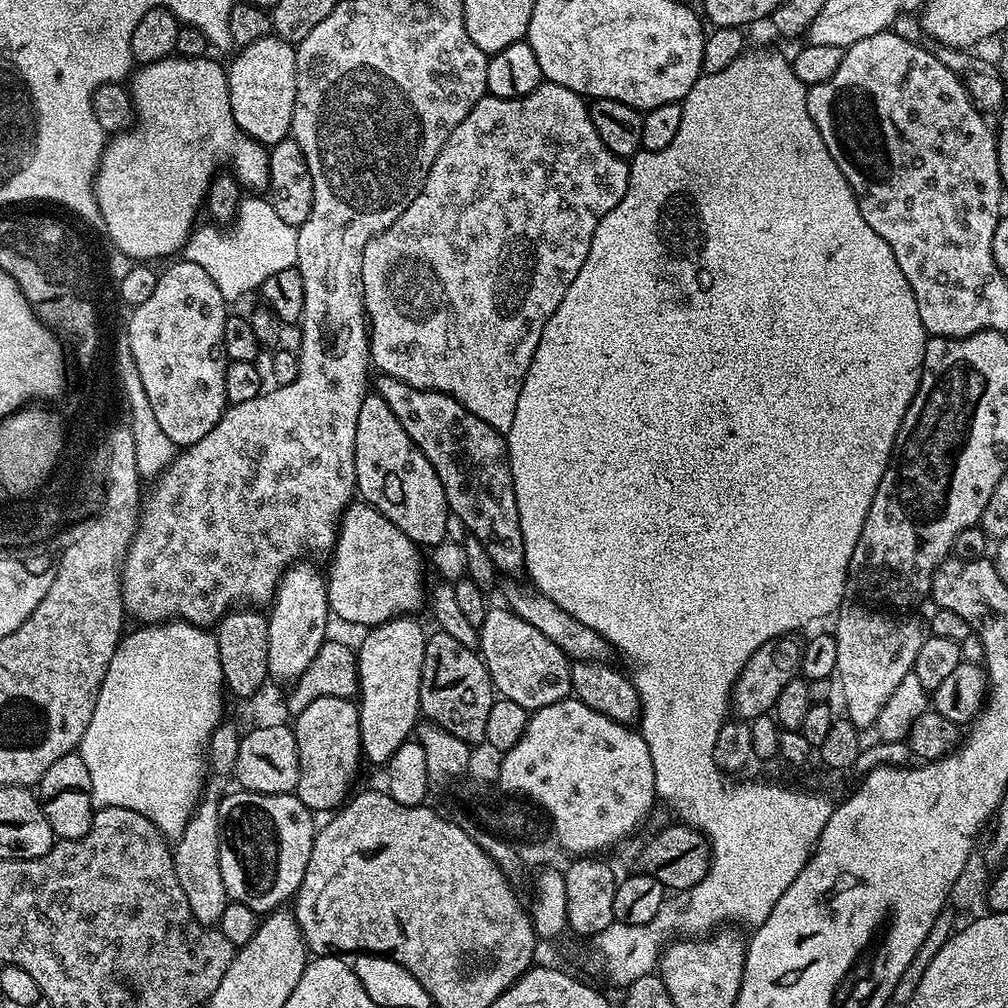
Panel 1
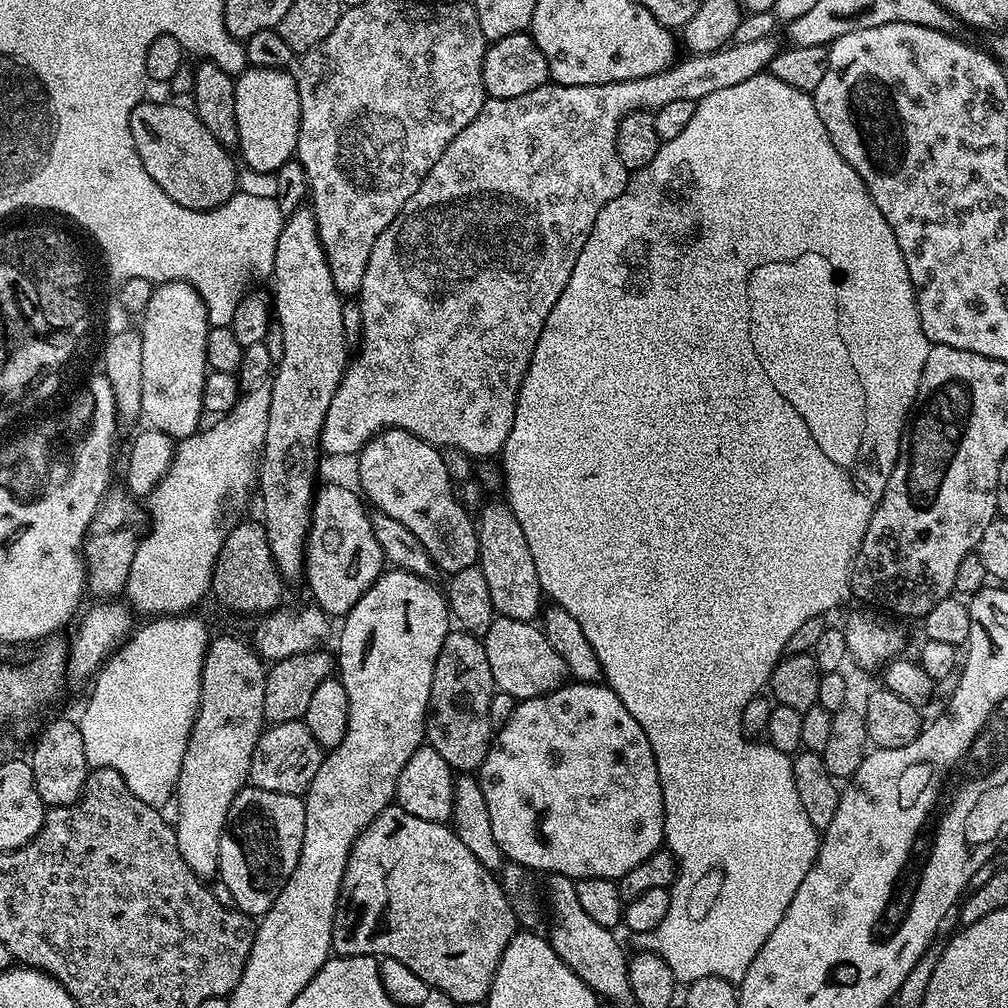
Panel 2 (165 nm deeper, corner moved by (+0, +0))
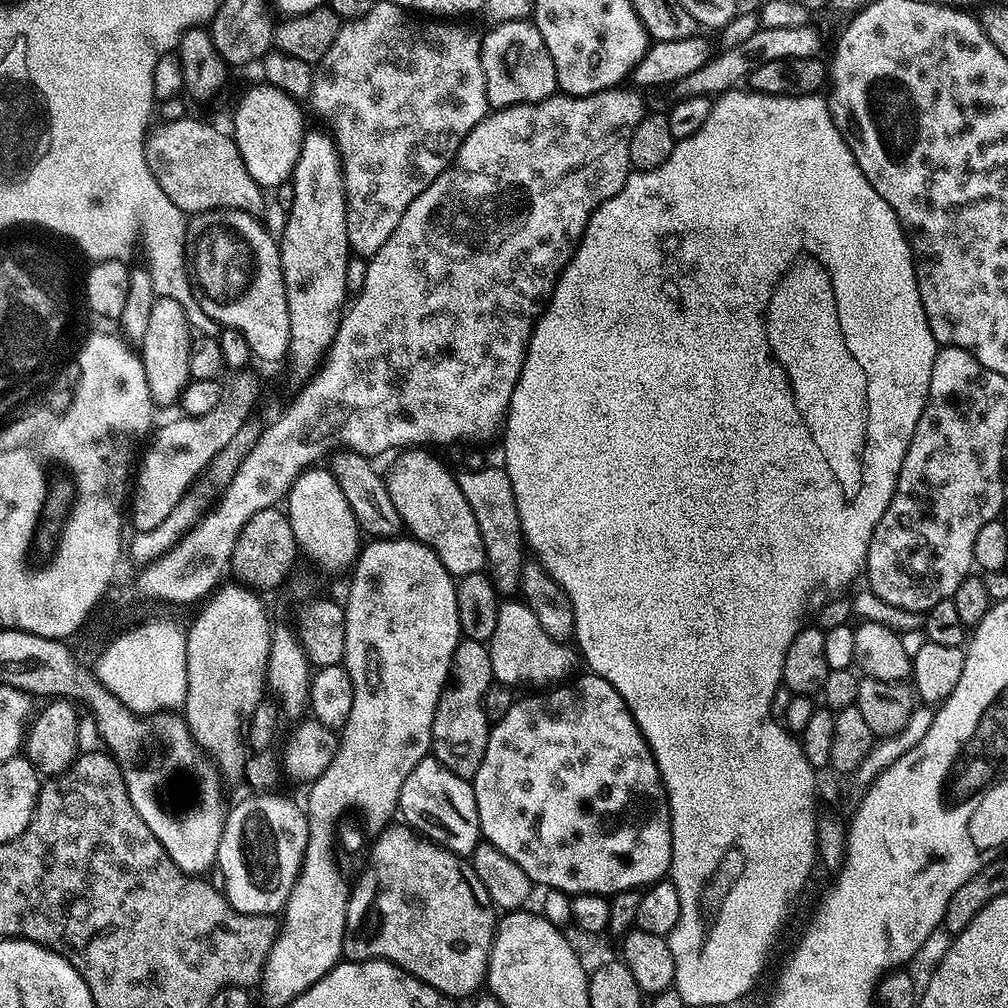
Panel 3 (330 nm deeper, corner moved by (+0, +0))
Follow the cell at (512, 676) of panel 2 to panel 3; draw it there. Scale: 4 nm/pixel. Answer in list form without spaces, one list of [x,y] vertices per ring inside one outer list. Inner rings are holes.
[[[516,598],[501,603],[494,634],[486,643],[492,675],[501,684],[509,686],[529,684],[532,687],[529,689],[540,690],[545,686],[556,686],[567,681],[577,671],[575,670],[576,660],[578,664],[577,649],[571,643],[551,637],[542,628],[538,618],[534,618],[527,604]],[[543,684],[548,685],[543,686]]]

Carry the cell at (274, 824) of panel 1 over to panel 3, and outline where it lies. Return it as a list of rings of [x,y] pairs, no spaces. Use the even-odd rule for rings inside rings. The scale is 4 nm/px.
[[[252,794],[256,796],[248,796],[241,804],[236,804],[227,809],[228,818],[224,823],[224,829],[222,830],[222,842],[218,846],[218,854],[216,855],[216,864],[222,870],[223,874],[226,874],[226,886],[223,890],[228,901],[234,906],[234,910],[238,910],[242,914],[247,916],[276,916],[283,913],[284,905],[293,896],[297,880],[300,877],[301,868],[304,865],[304,851],[306,850],[306,842],[308,841],[308,817],[305,809],[300,808],[292,800],[287,800],[284,796],[260,796],[264,794]]]

